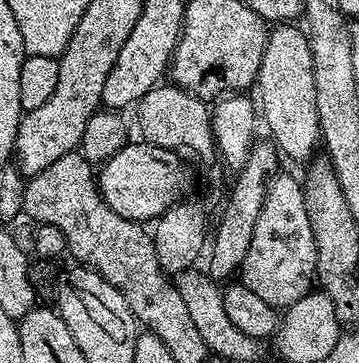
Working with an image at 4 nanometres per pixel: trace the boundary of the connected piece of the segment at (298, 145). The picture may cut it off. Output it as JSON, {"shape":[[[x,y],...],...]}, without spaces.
{"shape":[[[280,22],[269,31],[266,50],[262,54],[259,88],[258,108],[263,123],[265,120],[272,131],[271,139],[277,149],[287,159],[289,156],[292,160],[307,161],[313,155],[311,152],[315,150],[316,144],[318,148],[322,137],[314,90],[314,58],[310,54],[308,37],[303,27],[292,22]]]}

